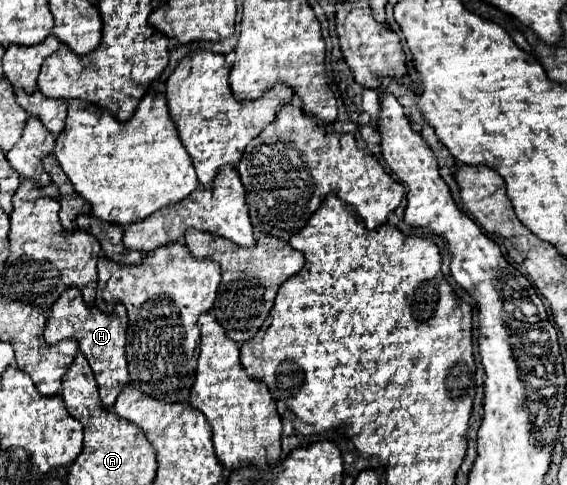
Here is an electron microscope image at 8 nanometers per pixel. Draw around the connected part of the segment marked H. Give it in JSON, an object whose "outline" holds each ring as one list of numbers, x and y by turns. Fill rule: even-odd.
{"outline":[[74,287,64,291,64,295,54,303,54,307,48,313,48,321,46,321,44,341,48,345,54,345,62,339,76,339,78,341,78,347,80,347,82,355,88,359,88,363,90,363,90,367,96,375,102,407,108,409,108,411,114,407,114,401,116,401,118,393,130,383,126,355,124,355,127,327,128,317,126,317,126,311,122,307,120,307,120,317,116,313,104,315,96,307,88,307,82,301,82,293]]}

